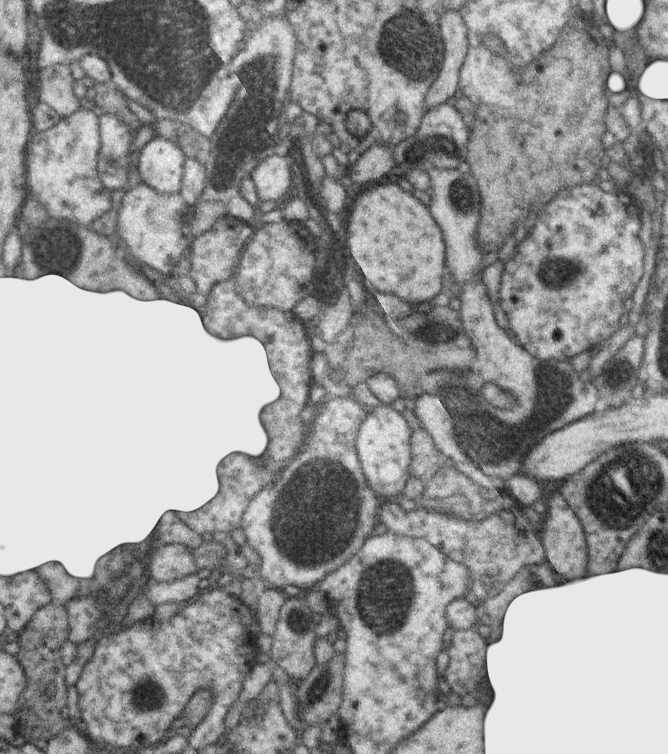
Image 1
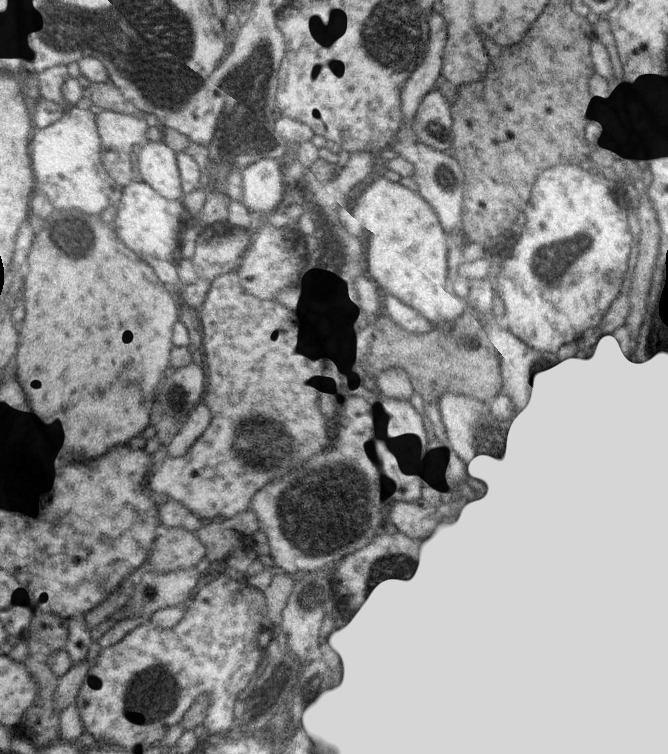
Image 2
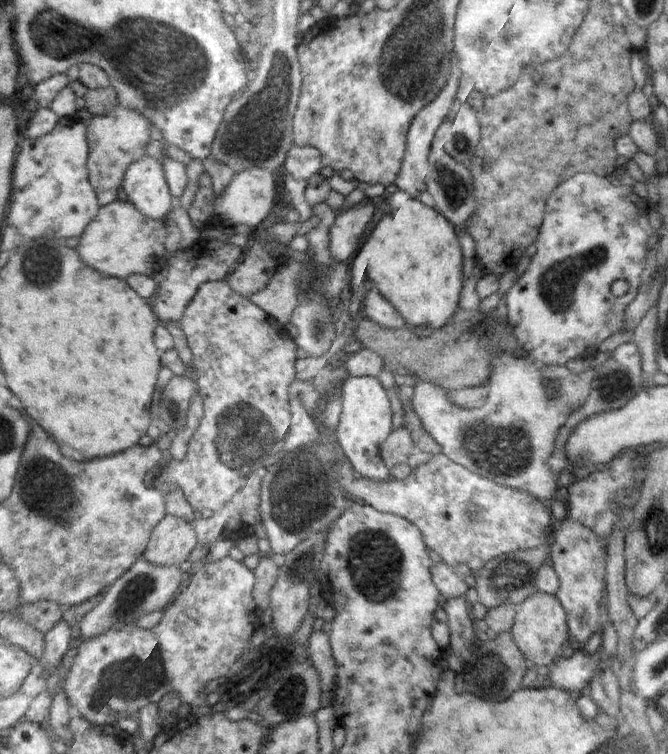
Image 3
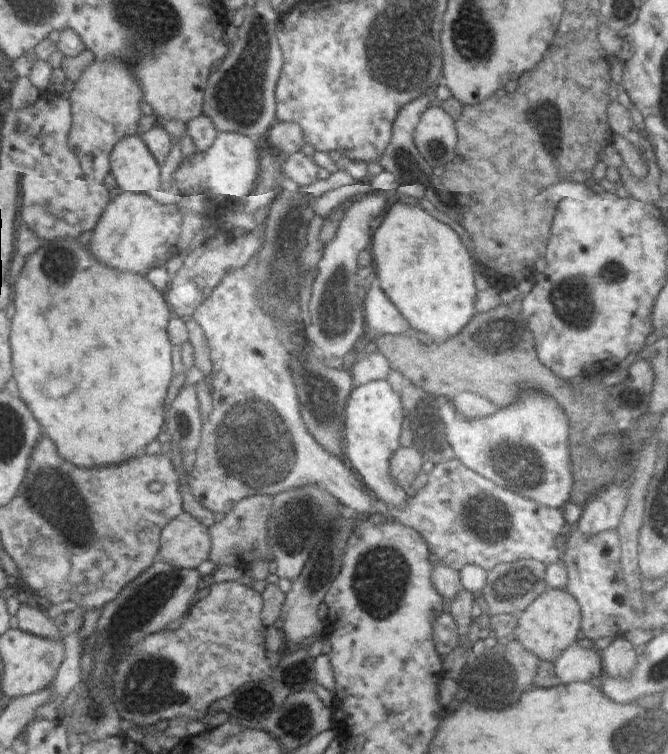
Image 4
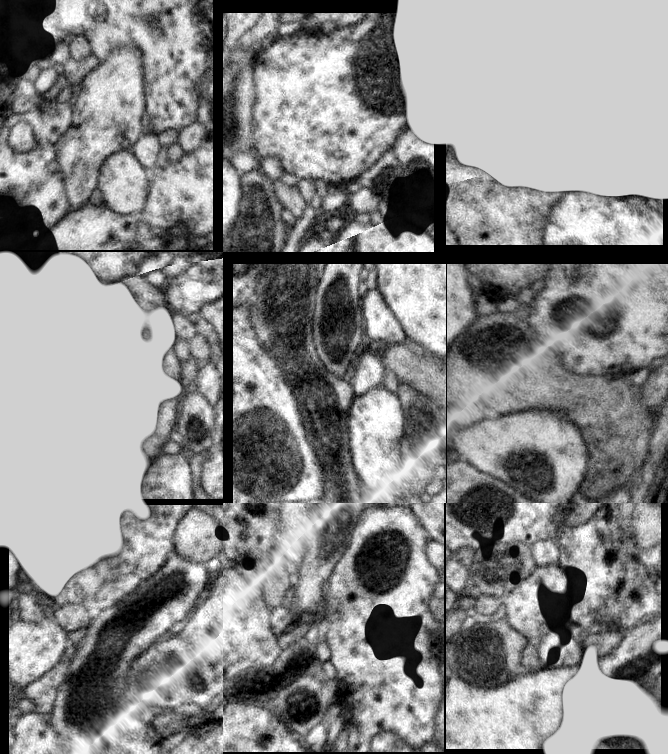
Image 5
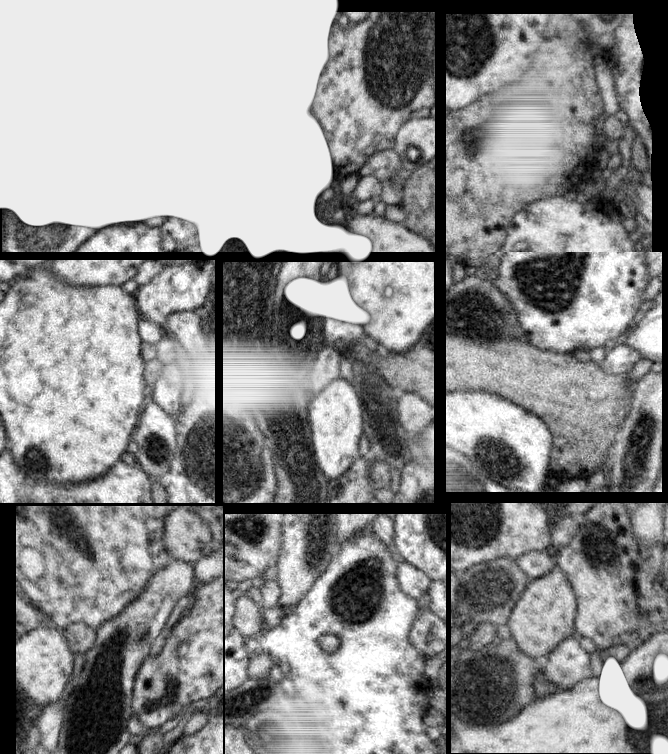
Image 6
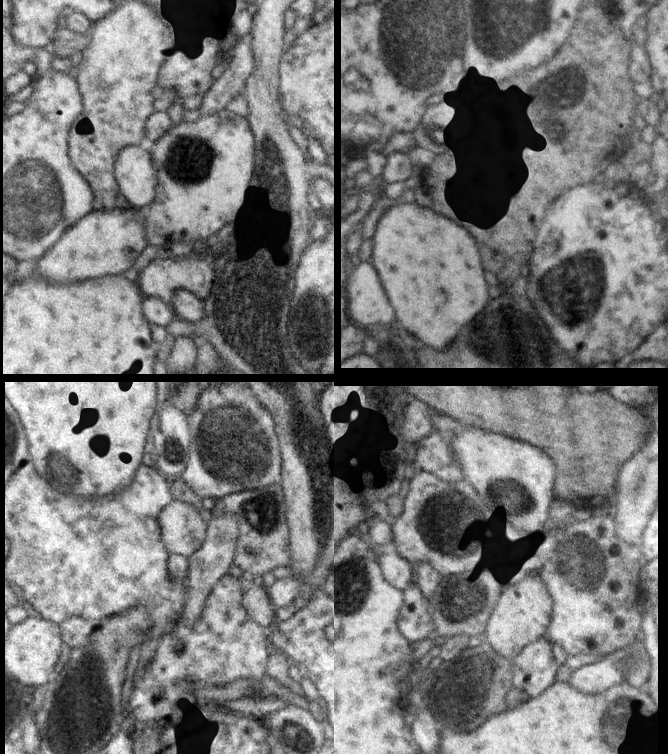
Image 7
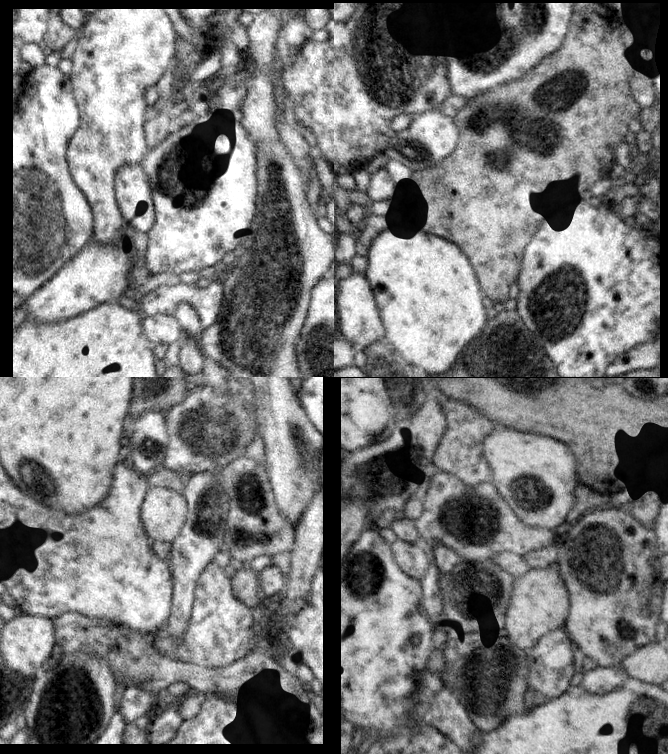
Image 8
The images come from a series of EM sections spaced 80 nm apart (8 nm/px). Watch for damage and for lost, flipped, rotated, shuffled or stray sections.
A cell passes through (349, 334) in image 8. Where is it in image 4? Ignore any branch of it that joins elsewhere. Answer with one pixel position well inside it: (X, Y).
(384, 319)

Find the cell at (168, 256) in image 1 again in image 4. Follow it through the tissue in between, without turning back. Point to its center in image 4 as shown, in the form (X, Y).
(135, 234)

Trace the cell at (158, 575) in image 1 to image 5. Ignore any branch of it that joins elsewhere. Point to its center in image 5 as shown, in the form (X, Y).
(198, 537)

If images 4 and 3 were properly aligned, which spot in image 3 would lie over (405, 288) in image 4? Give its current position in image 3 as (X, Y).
(399, 284)

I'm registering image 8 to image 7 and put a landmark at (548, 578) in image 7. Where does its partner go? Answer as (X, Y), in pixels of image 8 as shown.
(567, 572)

